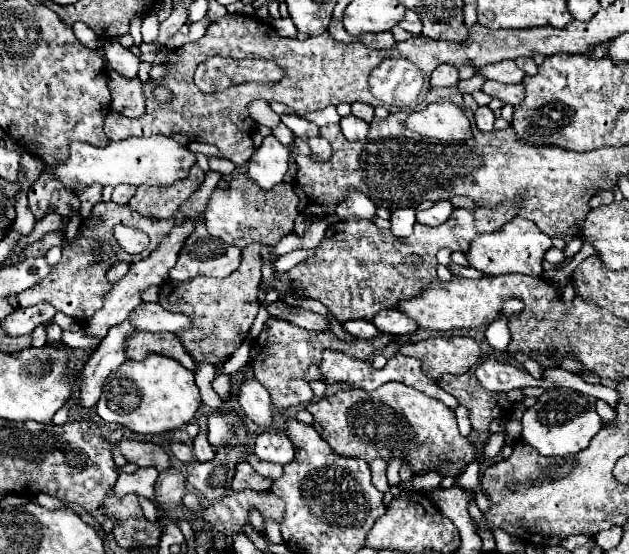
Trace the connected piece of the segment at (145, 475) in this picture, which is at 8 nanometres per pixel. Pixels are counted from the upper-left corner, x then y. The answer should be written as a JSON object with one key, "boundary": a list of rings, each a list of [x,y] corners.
{"boundary":[[[117,467],[117,483],[113,487],[115,495],[123,497],[127,493],[137,493],[137,495],[143,495],[145,499],[149,499],[155,507],[157,503],[153,501],[155,499],[155,491],[153,491],[153,485],[155,485],[155,479],[157,479],[157,471],[155,469],[139,469],[137,473],[133,475],[127,475],[123,473],[119,467]]]}

